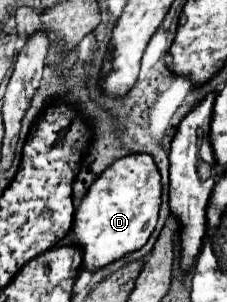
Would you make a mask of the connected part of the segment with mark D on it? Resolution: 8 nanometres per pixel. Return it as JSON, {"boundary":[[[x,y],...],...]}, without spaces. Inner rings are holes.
{"boundary":[[[148,154],[124,156],[102,172],[74,214],[70,244],[82,250],[82,270],[96,272],[148,242],[158,222],[160,190],[160,172]]]}

